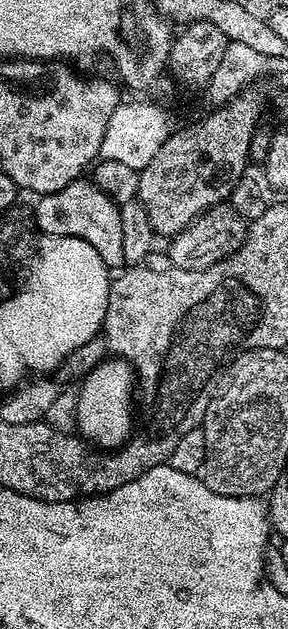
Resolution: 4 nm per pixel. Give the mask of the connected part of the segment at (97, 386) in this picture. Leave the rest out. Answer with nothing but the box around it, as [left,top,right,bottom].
[76,356,135,452]

